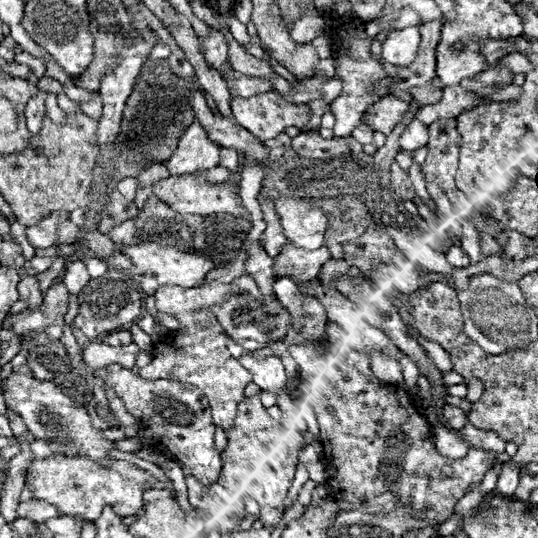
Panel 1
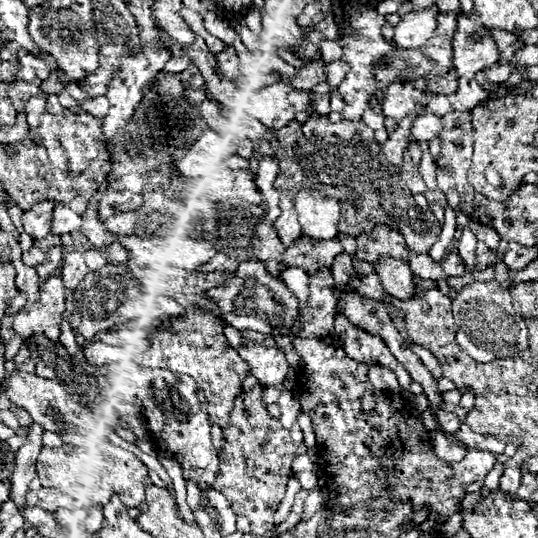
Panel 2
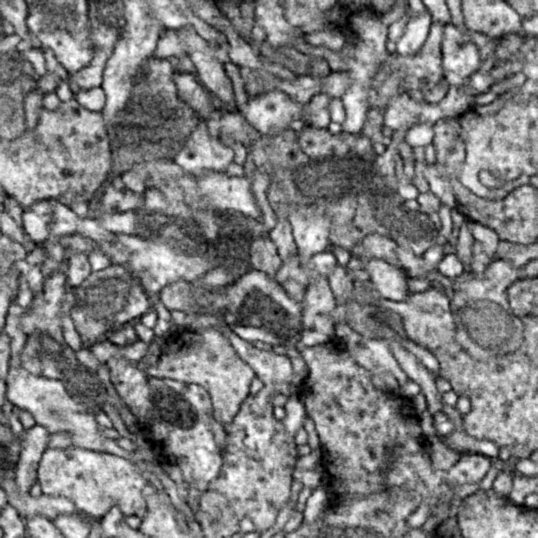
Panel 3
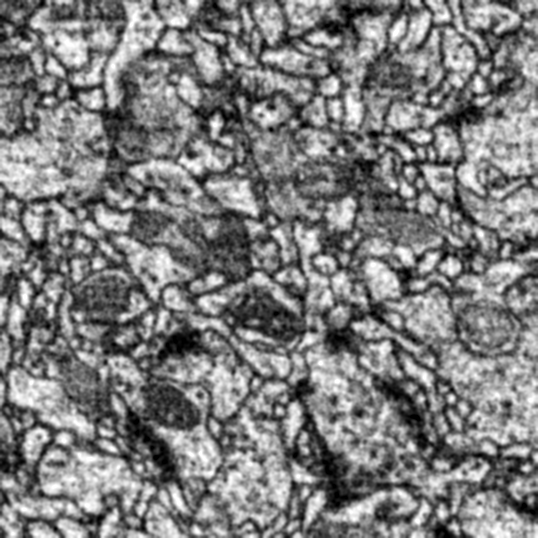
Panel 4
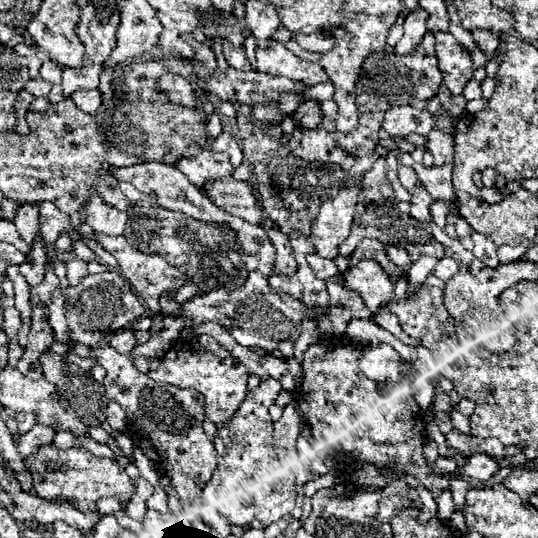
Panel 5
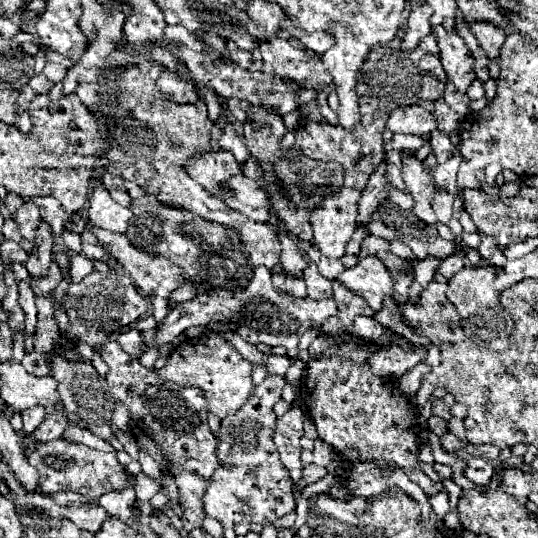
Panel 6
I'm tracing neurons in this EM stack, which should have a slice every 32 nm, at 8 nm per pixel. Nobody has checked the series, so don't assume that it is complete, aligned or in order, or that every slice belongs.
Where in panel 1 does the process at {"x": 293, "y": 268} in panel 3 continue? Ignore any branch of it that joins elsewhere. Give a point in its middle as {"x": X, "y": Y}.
{"x": 293, "y": 261}

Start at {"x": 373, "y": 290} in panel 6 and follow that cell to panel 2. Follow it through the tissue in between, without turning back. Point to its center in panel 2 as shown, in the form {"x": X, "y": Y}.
{"x": 396, "y": 278}

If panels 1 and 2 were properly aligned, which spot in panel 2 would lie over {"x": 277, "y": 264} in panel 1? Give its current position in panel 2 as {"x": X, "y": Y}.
{"x": 289, "y": 251}

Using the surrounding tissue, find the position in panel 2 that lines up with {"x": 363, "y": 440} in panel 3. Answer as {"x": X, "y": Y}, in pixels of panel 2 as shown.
{"x": 362, "y": 439}

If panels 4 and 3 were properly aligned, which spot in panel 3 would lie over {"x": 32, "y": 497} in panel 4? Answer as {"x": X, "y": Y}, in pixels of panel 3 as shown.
{"x": 32, "y": 497}

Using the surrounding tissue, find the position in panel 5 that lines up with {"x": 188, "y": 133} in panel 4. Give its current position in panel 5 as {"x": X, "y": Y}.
{"x": 184, "y": 136}

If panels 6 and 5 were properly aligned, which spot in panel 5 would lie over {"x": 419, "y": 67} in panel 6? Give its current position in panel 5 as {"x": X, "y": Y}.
{"x": 415, "y": 70}

